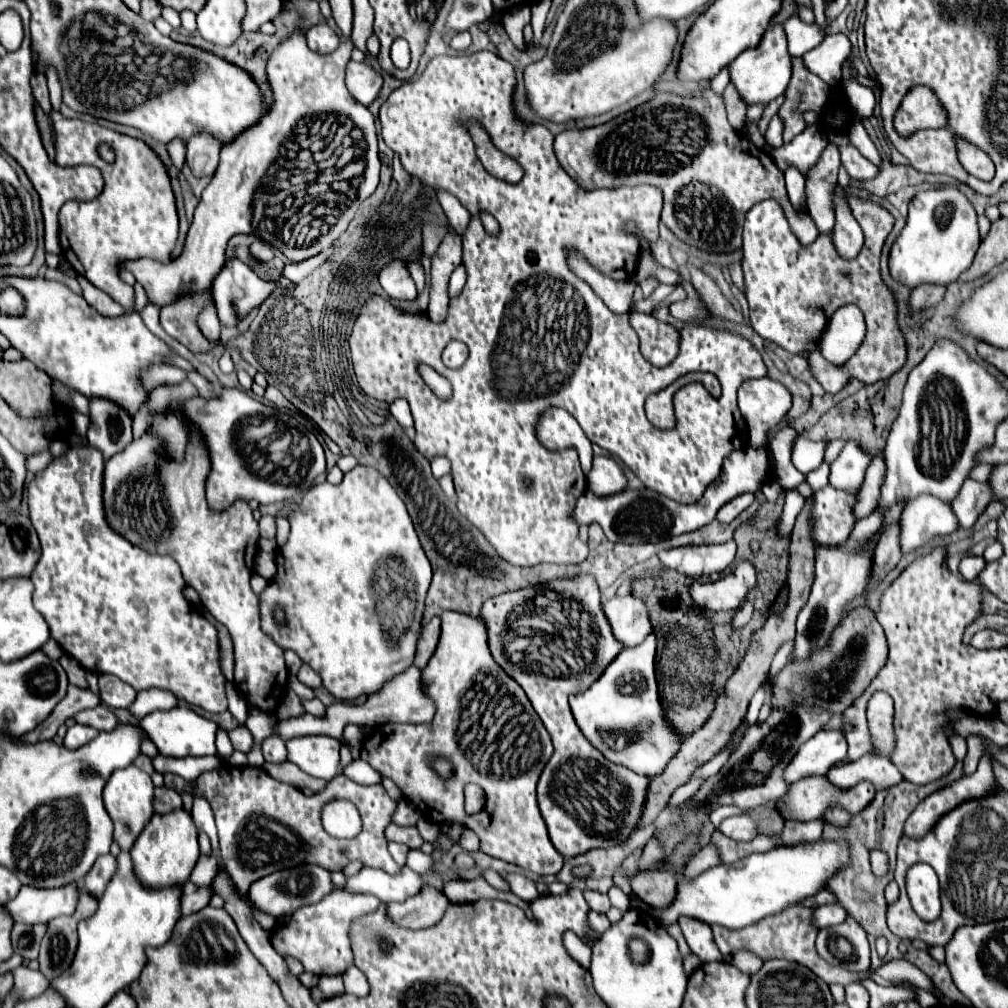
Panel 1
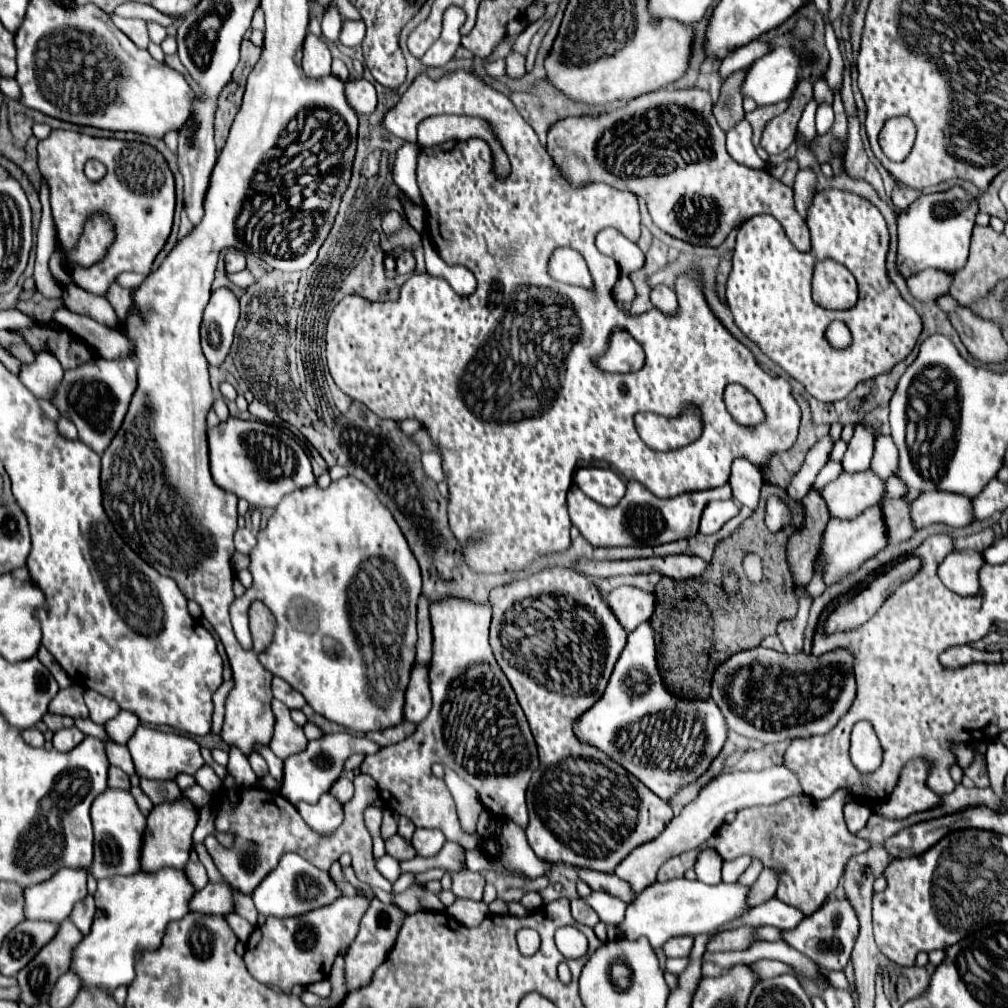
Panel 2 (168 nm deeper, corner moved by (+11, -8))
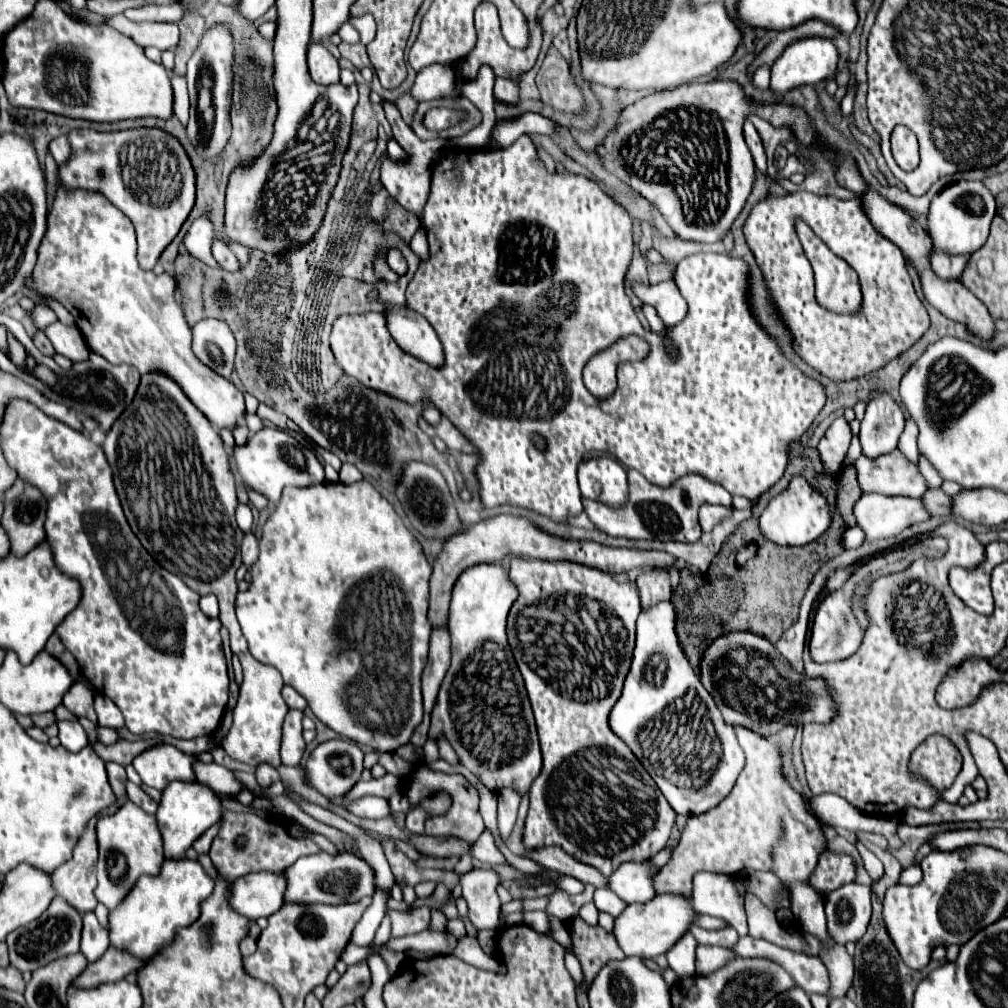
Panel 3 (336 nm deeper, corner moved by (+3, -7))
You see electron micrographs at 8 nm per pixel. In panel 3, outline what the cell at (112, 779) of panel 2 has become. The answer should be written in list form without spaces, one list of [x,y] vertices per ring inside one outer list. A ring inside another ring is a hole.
[[[108,762],[108,764],[106,764],[106,774],[108,774],[108,782],[110,782],[114,794],[122,798],[122,796],[126,794],[126,788],[124,788],[124,784],[126,784],[124,766],[120,766],[120,764],[116,764],[116,762]]]

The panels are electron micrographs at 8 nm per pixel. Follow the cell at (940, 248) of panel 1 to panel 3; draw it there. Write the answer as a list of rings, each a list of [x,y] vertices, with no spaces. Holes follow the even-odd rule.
[[[958,180],[932,198],[928,214],[928,234],[936,250],[970,256],[986,242],[994,214],[996,214],[994,196],[982,182]]]

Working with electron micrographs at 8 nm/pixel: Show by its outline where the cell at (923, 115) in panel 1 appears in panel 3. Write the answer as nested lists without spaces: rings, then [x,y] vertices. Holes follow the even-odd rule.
[[[896,126],[892,132],[892,156],[896,164],[906,172],[918,166],[918,140],[906,126]]]

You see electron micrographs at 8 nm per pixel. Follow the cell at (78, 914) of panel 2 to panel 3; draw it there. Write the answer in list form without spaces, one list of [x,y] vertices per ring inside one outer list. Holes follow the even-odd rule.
[[[86,912],[82,918],[84,918],[84,930],[82,930],[80,952],[86,956],[88,962],[92,962],[98,960],[108,950],[110,938],[108,938],[108,930],[100,926],[94,912]]]

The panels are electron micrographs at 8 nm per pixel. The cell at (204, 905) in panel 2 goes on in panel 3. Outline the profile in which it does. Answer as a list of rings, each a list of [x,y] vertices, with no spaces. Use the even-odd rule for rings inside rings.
[[[254,872],[232,882],[230,904],[242,916],[256,920],[274,914],[284,904],[282,892],[286,892],[282,872]]]

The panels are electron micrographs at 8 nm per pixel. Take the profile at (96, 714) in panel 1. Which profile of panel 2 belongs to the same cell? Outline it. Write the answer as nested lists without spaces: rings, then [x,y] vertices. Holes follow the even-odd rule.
[[[46,713],[42,721],[44,721],[52,731],[60,731],[60,729],[66,729],[66,727],[74,727],[74,719],[72,719],[72,717],[64,717],[64,715]]]

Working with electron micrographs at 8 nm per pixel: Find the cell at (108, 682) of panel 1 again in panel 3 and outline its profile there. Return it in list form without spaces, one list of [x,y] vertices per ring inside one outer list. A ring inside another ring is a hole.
[[[96,696],[94,698],[94,708],[98,714],[98,724],[106,726],[106,728],[122,728],[124,720],[122,720],[122,712],[118,712],[118,706],[114,706],[110,700],[106,700],[106,696]]]

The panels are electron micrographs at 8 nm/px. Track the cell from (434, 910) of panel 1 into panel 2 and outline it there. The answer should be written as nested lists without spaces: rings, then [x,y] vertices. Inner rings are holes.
[[[376,897],[370,901],[370,907],[362,917],[360,931],[358,931],[358,935],[354,939],[354,949],[350,945],[350,949],[348,949],[346,957],[344,957],[346,959],[348,991],[358,989],[358,987],[362,987],[362,985],[366,985],[370,981],[374,967],[378,967],[386,959],[390,949],[394,947],[394,941],[398,939],[398,933],[400,933],[400,929],[404,925],[406,917],[408,917],[408,913],[404,909],[398,909],[396,903],[382,903]]]

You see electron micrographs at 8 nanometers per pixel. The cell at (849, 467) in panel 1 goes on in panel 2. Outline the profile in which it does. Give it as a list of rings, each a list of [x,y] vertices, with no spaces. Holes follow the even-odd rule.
[[[858,425],[848,443],[846,455],[840,461],[842,469],[846,473],[866,471],[872,459],[872,445],[874,445],[874,431],[868,425]]]

